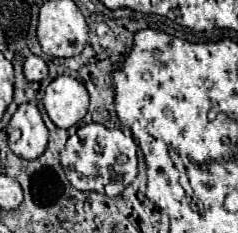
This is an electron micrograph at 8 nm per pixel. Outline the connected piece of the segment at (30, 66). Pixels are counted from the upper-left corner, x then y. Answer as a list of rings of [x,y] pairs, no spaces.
[[[29,54],[23,62],[23,74],[29,82],[41,82],[47,78],[47,64],[43,58]]]

